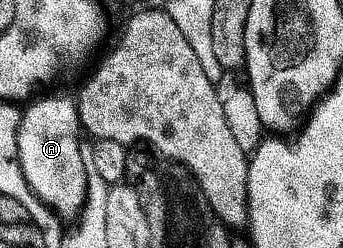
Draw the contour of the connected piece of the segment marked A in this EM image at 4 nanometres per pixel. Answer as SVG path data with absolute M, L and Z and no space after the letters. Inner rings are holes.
M48 96L40 102L32 103L23 111L21 124L17 130L18 164L24 174L29 188L49 205L55 205L58 198L62 198L61 206L57 207L59 220L64 224L75 223L84 209L88 194L88 174L82 158L81 145L84 129L79 118L77 101L68 96Z

